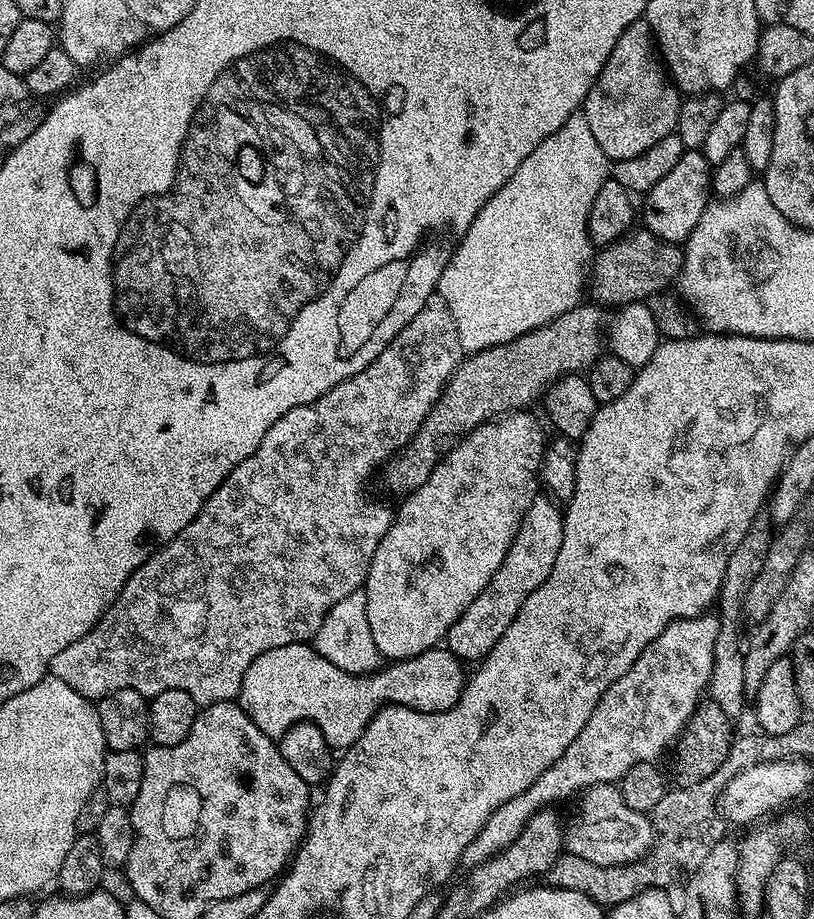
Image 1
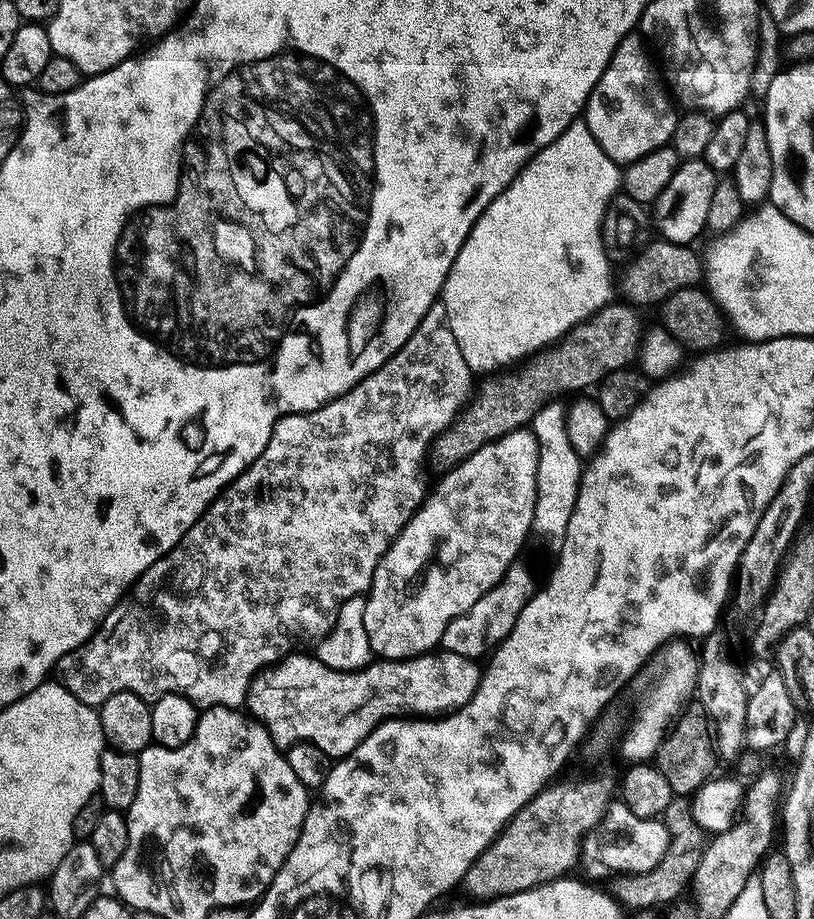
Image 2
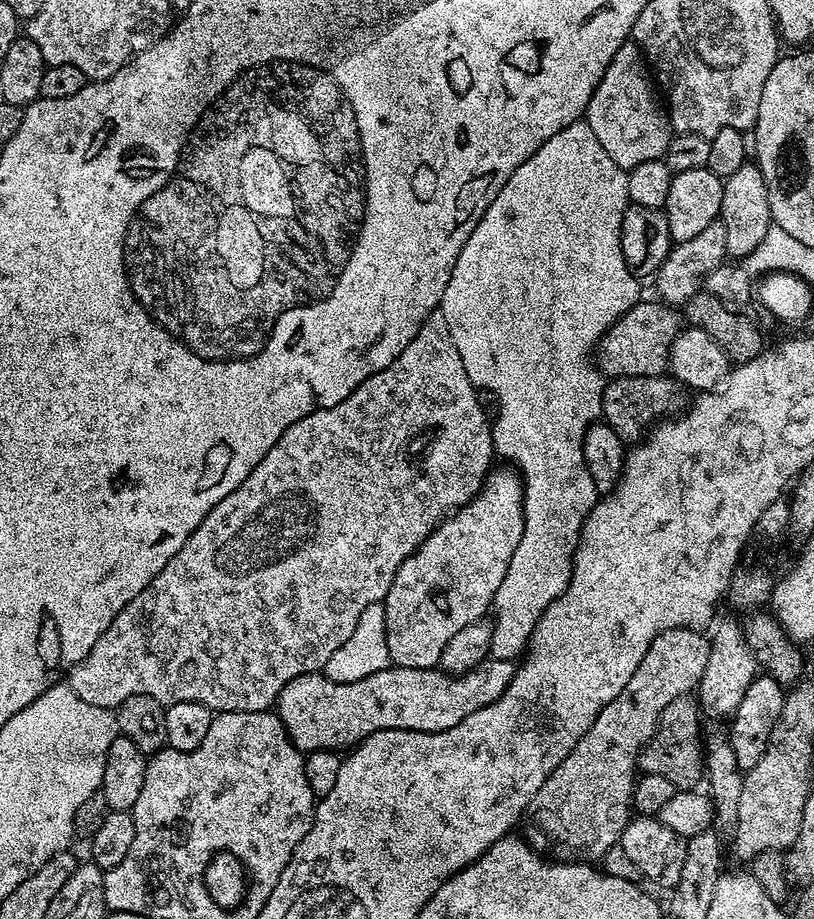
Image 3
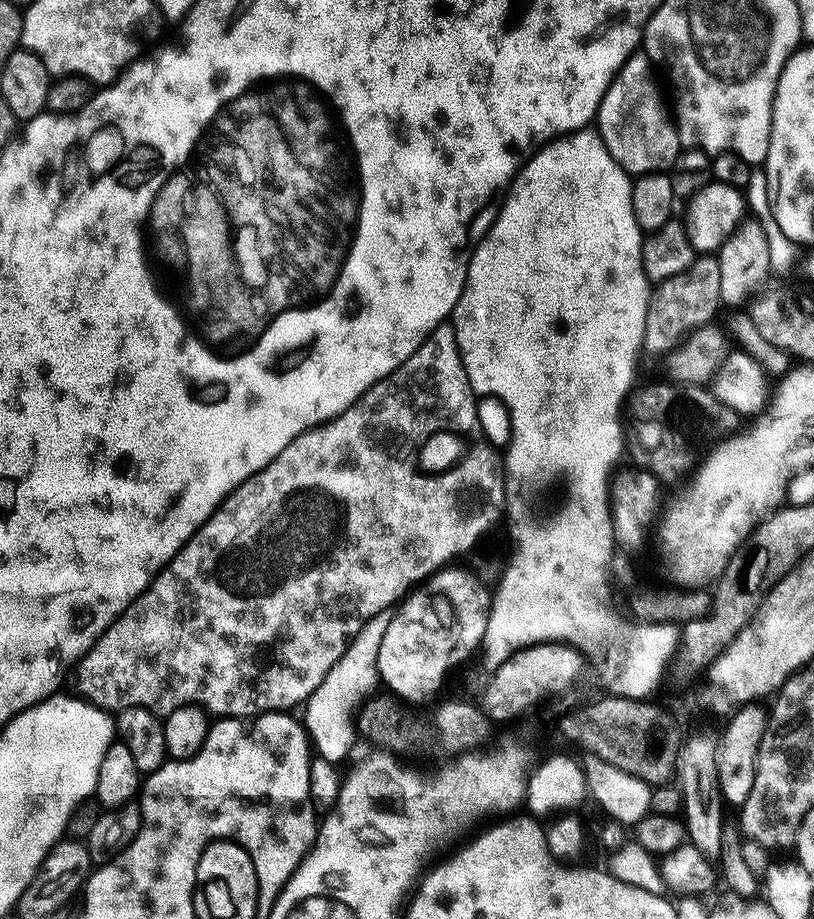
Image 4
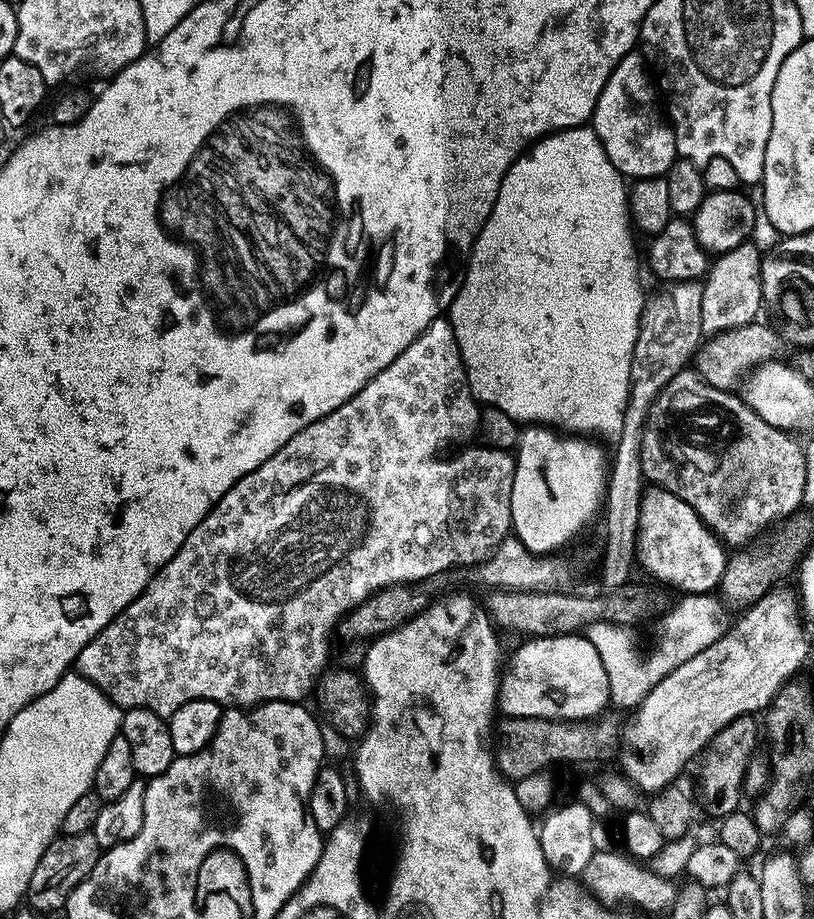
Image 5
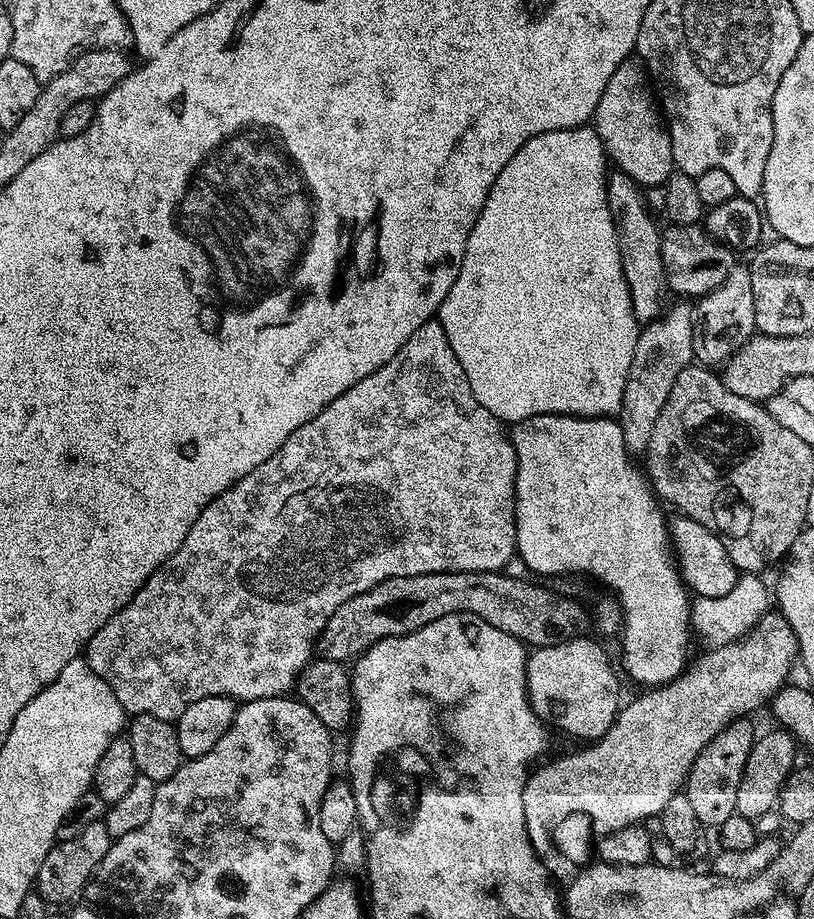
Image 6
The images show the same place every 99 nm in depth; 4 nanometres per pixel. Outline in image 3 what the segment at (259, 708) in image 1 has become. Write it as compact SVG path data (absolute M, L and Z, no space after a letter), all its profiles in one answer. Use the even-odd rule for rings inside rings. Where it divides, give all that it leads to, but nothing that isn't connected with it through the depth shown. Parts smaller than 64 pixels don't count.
M510 660L482 661L468 672L449 674L439 667L435 668L398 668L389 666L361 681L342 682L332 681L330 677L320 672L308 672L291 680L280 691L276 700L274 711L284 723L288 737L301 753L319 752L321 750L351 749L361 744L366 737L382 730L410 730L411 732L441 732L450 730L450 726L458 726L462 718L482 710L493 704L500 695L510 686L512 676L517 670L517 665Z

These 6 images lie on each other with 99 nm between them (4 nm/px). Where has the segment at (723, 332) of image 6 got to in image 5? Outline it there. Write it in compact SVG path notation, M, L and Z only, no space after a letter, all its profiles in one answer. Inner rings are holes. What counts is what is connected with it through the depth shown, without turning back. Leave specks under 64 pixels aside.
M745 242L729 252L719 253L711 261L703 281L704 293L702 294L702 330L705 334L724 332L730 328L740 328L743 324L751 324L757 319L756 316L762 309L762 282L760 281L760 262L762 252L752 245L752 242Z

